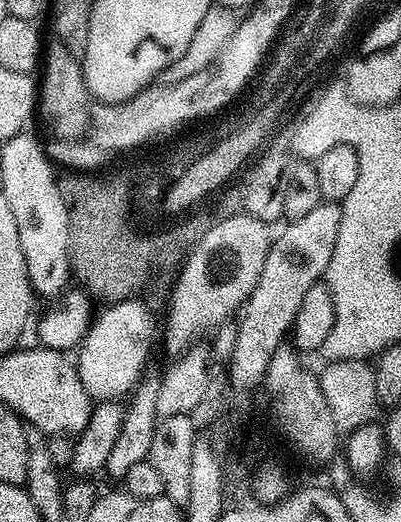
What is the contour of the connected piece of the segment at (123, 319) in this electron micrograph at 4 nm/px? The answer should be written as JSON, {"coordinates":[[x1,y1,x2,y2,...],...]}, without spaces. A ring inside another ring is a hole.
{"coordinates":[[138,299,114,301,98,312,87,335,75,353,77,374,94,402,115,401,132,394,146,372,149,352,153,349,153,332,159,325,153,322,153,313]]}

